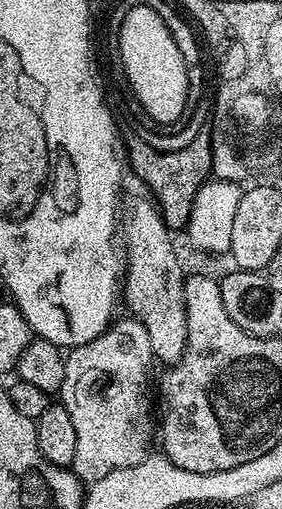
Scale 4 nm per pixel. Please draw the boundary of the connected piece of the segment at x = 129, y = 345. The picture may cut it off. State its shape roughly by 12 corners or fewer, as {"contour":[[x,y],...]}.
{"contour":[[147,329],[67,354],[59,403],[89,484],[150,456]]}

